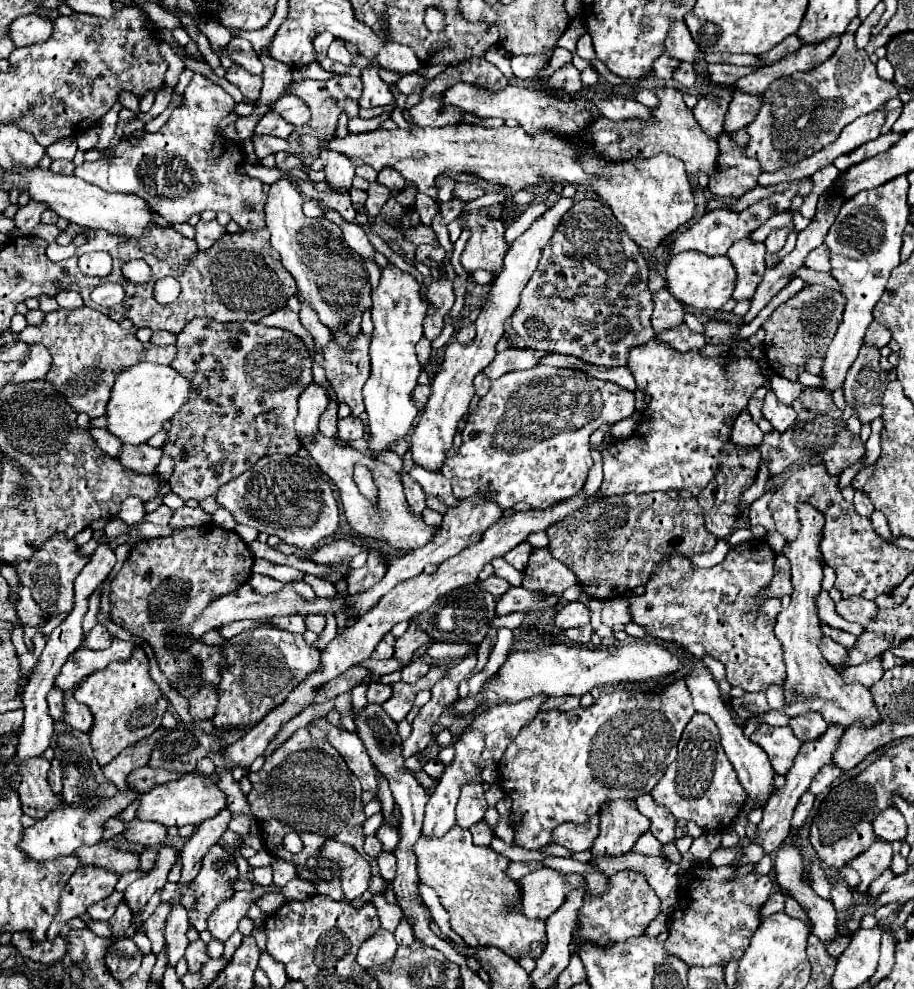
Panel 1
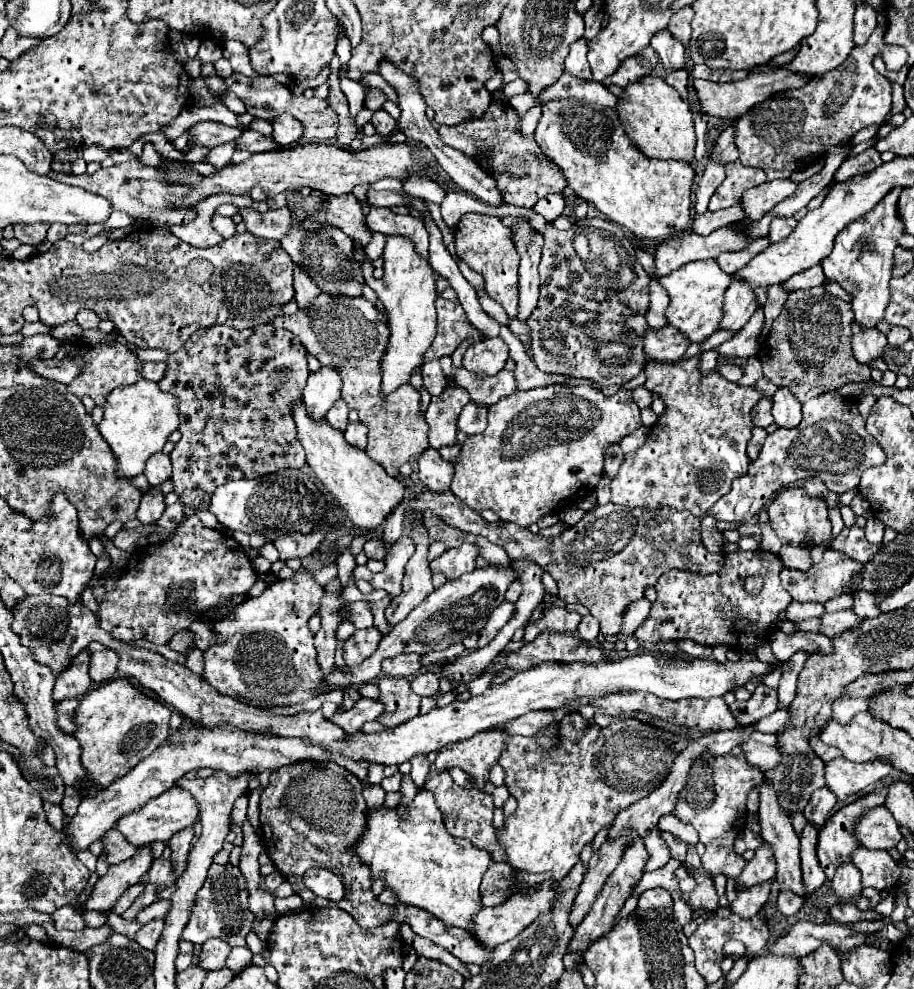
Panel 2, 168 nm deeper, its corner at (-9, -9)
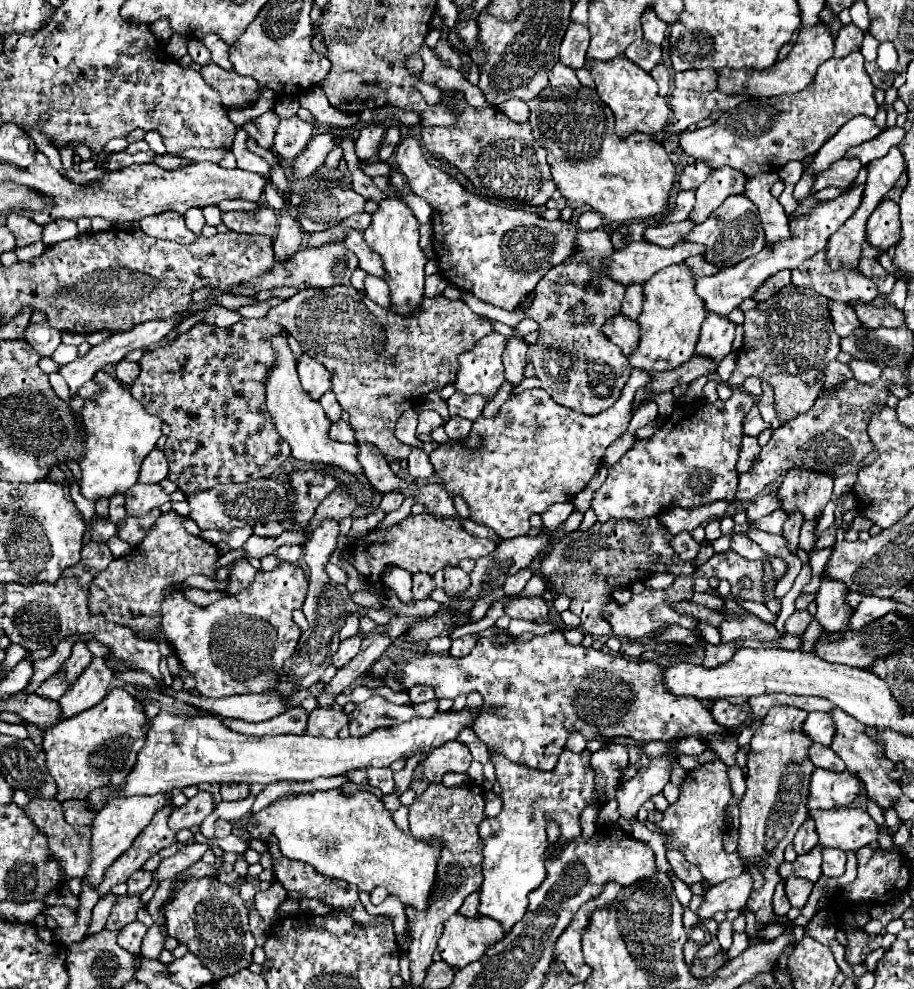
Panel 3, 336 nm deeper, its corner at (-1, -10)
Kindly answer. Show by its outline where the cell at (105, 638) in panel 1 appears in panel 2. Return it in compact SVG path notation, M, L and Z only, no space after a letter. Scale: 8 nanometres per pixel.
M109 648L101 652L91 652L91 664L89 664L89 676L93 684L99 684L103 680L111 680L117 674L117 654Z

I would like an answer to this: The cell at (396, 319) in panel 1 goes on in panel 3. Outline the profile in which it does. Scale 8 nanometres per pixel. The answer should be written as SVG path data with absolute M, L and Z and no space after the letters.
M387 195L383 201L379 201L377 211L371 213L371 225L363 231L363 235L367 245L383 257L387 271L385 281L391 289L391 311L399 315L415 313L423 301L423 267L427 257L419 247L419 221L415 219L405 199L401 199L401 195Z

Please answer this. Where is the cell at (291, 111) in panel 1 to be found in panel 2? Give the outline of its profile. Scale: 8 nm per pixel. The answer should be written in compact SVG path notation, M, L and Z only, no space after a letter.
M281 114L273 120L273 138L281 146L291 146L301 138L301 122L289 114Z

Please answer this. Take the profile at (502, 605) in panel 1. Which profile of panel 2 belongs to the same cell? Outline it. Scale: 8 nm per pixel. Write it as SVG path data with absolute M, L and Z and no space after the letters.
M503 602L499 608L495 608L485 624L485 630L481 632L479 648L487 646L499 634L499 630L513 618L513 614L515 614L515 604L511 604L511 602Z

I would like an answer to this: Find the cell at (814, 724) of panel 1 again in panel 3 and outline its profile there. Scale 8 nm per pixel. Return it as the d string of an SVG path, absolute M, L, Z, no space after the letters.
M813 743L811 749L809 749L809 757L811 757L811 763L815 767L829 769L829 771L843 771L845 769L845 763L829 747Z

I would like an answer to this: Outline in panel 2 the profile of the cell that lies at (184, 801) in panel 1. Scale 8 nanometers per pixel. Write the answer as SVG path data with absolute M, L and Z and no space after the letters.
M173 786L171 790L163 792L161 796L149 800L145 806L141 806L141 808L133 810L131 814L123 816L123 818L115 824L115 828L117 828L119 832L123 832L129 842L133 842L133 844L137 844L137 846L147 846L147 844L151 844L151 842L155 842L155 840L167 842L169 836L173 836L173 834L179 832L181 828L193 826L197 820L199 820L199 812L197 812L197 802L193 800L193 796L191 796L187 790Z

